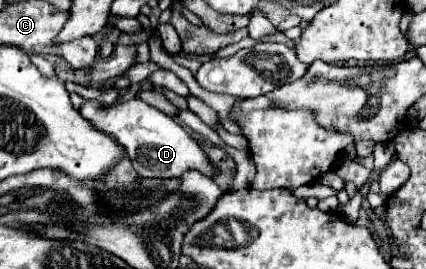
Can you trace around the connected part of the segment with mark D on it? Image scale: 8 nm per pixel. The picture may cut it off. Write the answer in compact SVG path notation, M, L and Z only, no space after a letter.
M139 97L123 103L113 103L111 107L103 107L95 99L85 99L81 105L81 115L97 129L113 135L119 143L123 143L123 147L127 147L127 155L139 177L181 177L187 169L197 169L203 171L203 175L213 175L213 167L209 165L209 159L197 141L171 117L147 105Z

